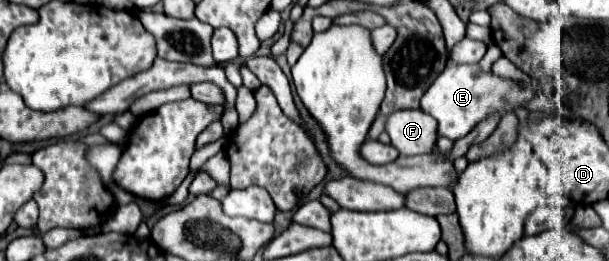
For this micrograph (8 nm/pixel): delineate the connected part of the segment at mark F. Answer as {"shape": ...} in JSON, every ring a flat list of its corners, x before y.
{"shape":[[420,109,394,111,386,121,386,131,400,155,432,153,438,139,436,119]]}

